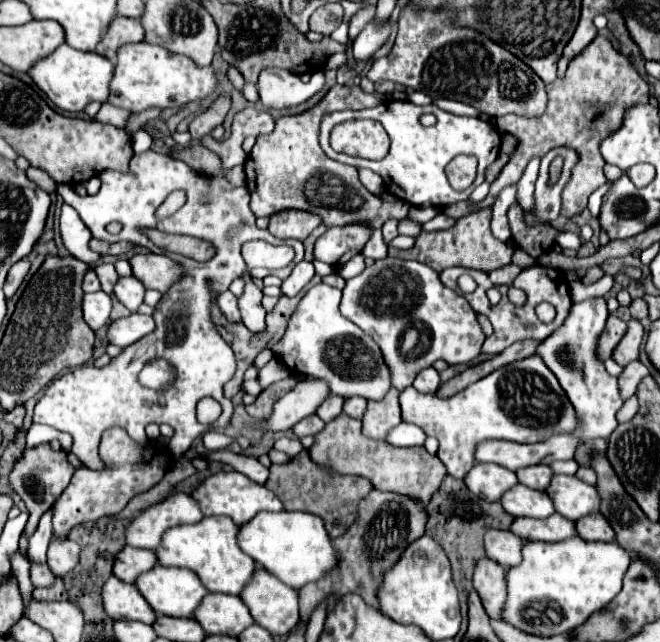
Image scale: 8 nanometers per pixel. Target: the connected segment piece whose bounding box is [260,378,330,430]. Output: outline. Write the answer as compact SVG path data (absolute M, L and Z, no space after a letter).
M320 378L302 380L274 404L272 416L260 426L268 430L290 430L302 418L316 414L318 406L328 396L330 396L330 388L326 380Z

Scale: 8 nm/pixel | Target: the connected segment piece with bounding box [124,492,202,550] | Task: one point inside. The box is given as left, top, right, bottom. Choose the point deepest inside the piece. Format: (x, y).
(145, 531)

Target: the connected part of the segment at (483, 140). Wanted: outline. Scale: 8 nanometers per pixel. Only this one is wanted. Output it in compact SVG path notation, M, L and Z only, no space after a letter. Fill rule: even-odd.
M386 100L376 108L366 108L366 110L340 110L340 112L330 112L324 114L322 122L320 122L320 146L322 150L338 160L338 162L346 162L350 166L362 166L362 168L370 168L374 170L378 176L382 176L384 180L384 188L400 198L400 200L408 200L408 204L412 206L422 206L422 204L430 204L430 206L448 206L460 200L466 200L470 196L470 192L480 186L484 182L484 170L496 160L498 156L498 148L500 148L500 132L486 120L482 118L470 118L470 116L456 116L450 112L440 110L438 106L430 104L430 106L416 106L410 100ZM430 112L438 118L438 122L430 128L424 128L418 118ZM354 118L374 118L378 120L384 130L390 136L390 152L386 154L386 158L382 158L380 162L374 160L364 160L364 158L356 158L356 156L348 156L348 154L340 154L334 152L328 144L328 136L330 130L344 122L344 120L354 120ZM458 154L472 154L478 158L478 174L476 180L470 188L466 188L464 192L456 192L452 190L452 186L446 180L444 168L446 164L458 156Z

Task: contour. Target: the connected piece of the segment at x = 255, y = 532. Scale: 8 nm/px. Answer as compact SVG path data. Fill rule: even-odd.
M260 512L252 518L252 522L240 528L238 546L254 558L254 562L264 566L270 574L276 574L280 582L292 586L294 590L320 580L338 562L338 554L324 530L322 520L308 512Z

